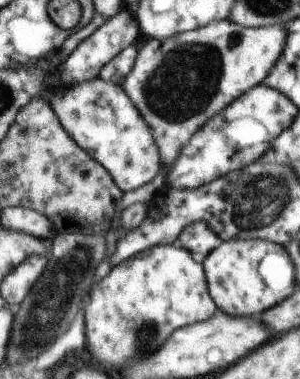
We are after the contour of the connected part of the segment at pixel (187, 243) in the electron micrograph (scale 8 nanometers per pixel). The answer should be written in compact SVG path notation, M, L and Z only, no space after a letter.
M198 221L182 229L176 244L184 247L197 262L202 263L222 242L206 222Z

